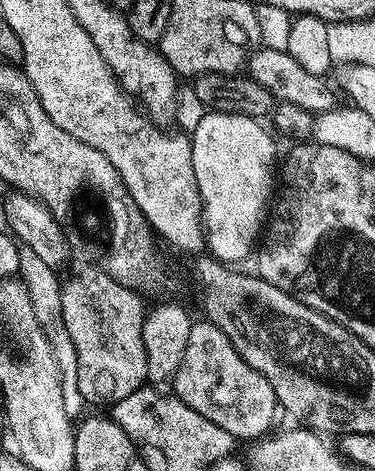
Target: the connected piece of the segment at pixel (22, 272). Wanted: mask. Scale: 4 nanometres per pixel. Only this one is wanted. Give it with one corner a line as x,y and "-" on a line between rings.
20,249
18,281
22,282
29,294
29,300
33,304
33,316
37,316
37,324
41,324
41,332
49,340
49,348
57,360
59,383
65,400
65,412
72,416
79,416
84,413
82,410
85,409
85,403
81,396
81,388
77,388
76,352
73,342
69,340
69,330
65,328
65,316
61,312
63,286
61,281
59,282
59,277
57,271
49,268
49,264
44,264
32,250

